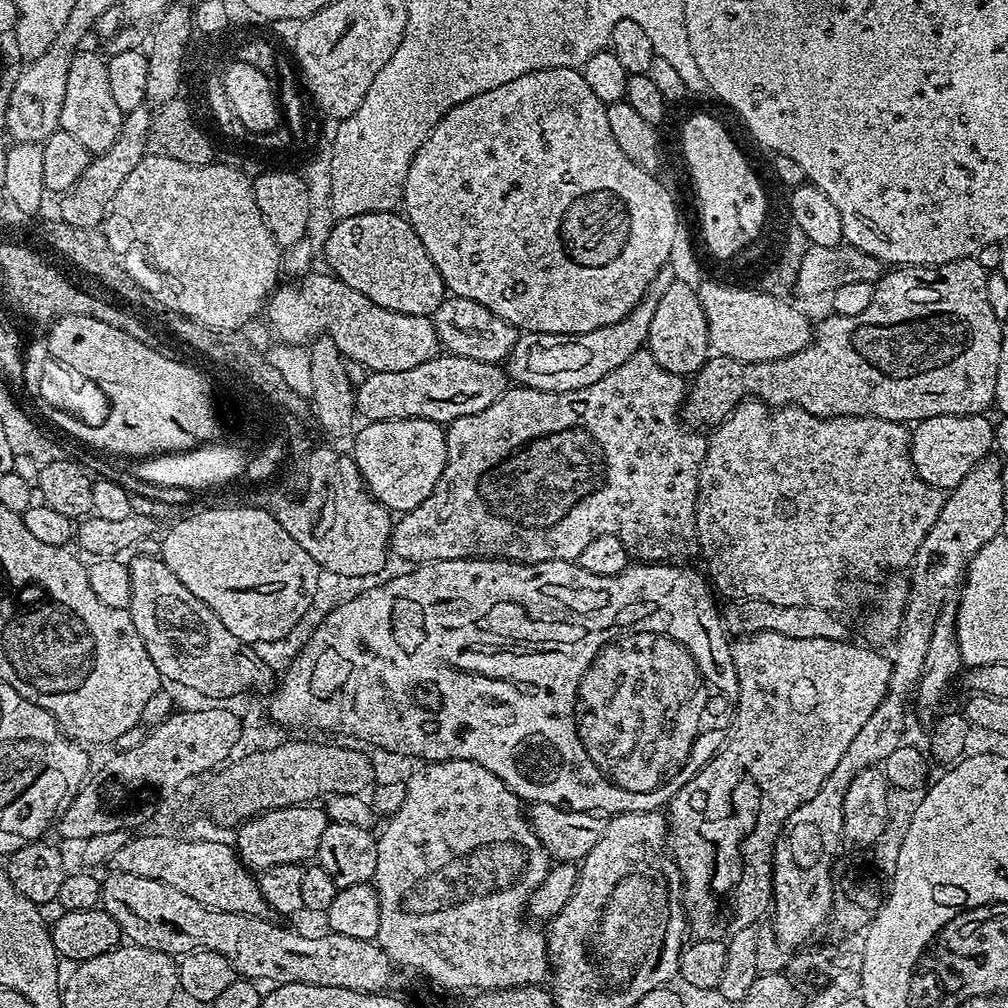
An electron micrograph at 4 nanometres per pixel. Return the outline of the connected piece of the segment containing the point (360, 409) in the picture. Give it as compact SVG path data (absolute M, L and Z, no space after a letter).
M438 354L422 366L414 366L414 370L368 372L365 377L355 389L355 411L368 422L422 418L447 426L466 414L478 414L486 406L494 406L510 387L507 371L500 364L447 354Z

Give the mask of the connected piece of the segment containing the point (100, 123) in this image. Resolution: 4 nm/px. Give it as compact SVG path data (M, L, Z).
M77 51L70 62L70 74L66 74L66 98L62 101L60 128L73 138L78 138L86 146L89 154L99 154L110 150L120 137L125 113L118 110L114 97L110 94L110 81L106 74L108 61L96 52Z

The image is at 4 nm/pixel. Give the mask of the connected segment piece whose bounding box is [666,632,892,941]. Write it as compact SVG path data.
M750 632L739 637L741 640L733 639L730 647L732 649L732 661L734 662L734 670L738 678L738 698L736 699L736 711L732 713L732 727L726 733L724 744L720 751L716 753L716 757L710 762L706 762L706 766L702 766L702 770L698 770L698 774L694 774L694 778L690 778L690 782L686 782L686 786L682 786L682 790L678 790L678 794L674 794L674 798L669 800L666 805L666 823L668 825L667 843L670 845L670 856L676 859L676 864L680 867L680 872L684 875L684 904L686 909L686 920L690 925L690 932L695 939L698 940L723 940L727 941L729 936L738 934L738 930L746 930L753 927L757 922L756 919L760 915L769 911L772 903L772 856L776 853L776 840L779 839L780 833L784 831L790 814L794 814L794 810L798 810L798 806L802 806L802 802L810 802L810 798L814 798L814 794L818 794L822 782L826 782L826 778L830 778L834 766L838 766L838 762L842 762L842 754L846 754L846 749L850 746L850 742L858 734L858 730L862 730L862 726L866 723L866 718L870 718L870 714L874 714L874 710L878 710L878 704L882 702L882 698L888 689L890 682L890 674L892 673L892 661L887 655L883 656L883 651L877 650L872 646L863 646L852 644L848 640L831 640L830 638L786 638L786 634L774 634L773 632Z

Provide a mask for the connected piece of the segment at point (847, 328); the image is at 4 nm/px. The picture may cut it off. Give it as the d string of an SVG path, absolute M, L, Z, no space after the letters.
M971 256L935 266L900 266L895 270L888 270L884 277L875 283L874 302L870 302L870 307L862 310L862 314L854 314L853 316L828 314L828 317L821 324L815 325L812 343L807 348L798 350L798 354L790 354L781 360L758 362L757 364L744 364L734 358L715 354L709 355L699 372L691 377L691 387L687 389L682 405L683 419L692 426L700 426L696 424L715 426L728 419L733 410L746 398L761 400L763 404L772 408L787 408L789 406L804 408L810 414L821 416L827 420L831 416L873 416L890 422L898 422L905 426L939 416L978 416L987 413L989 411L987 408L993 407L996 399L998 366L1002 358L1002 321L996 317L996 308L992 305L991 294L988 293L988 276L990 276L989 269L981 266Z

